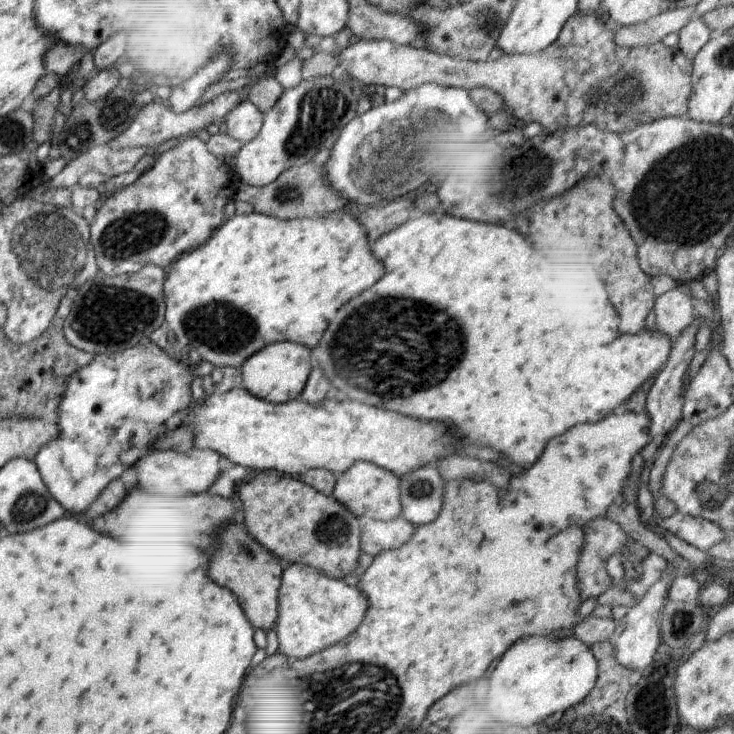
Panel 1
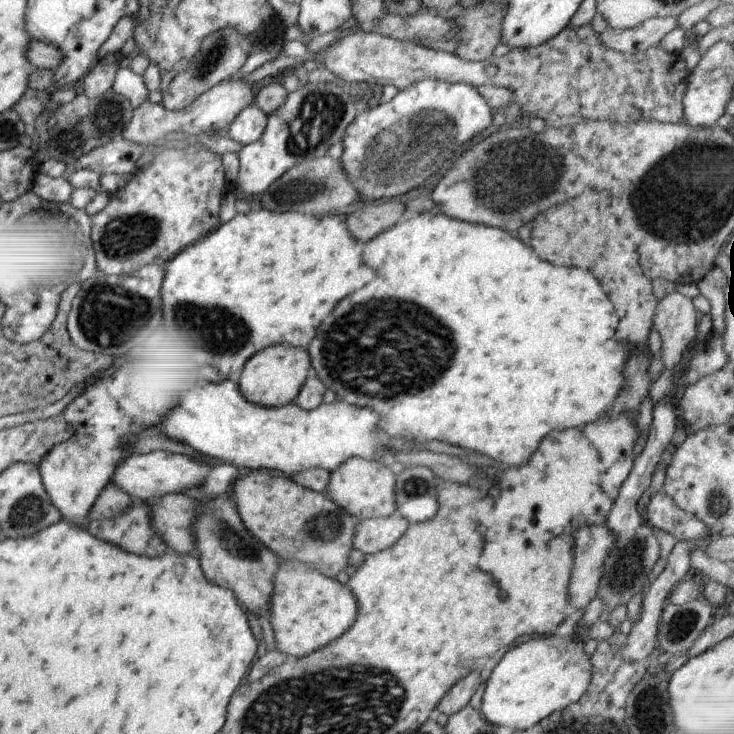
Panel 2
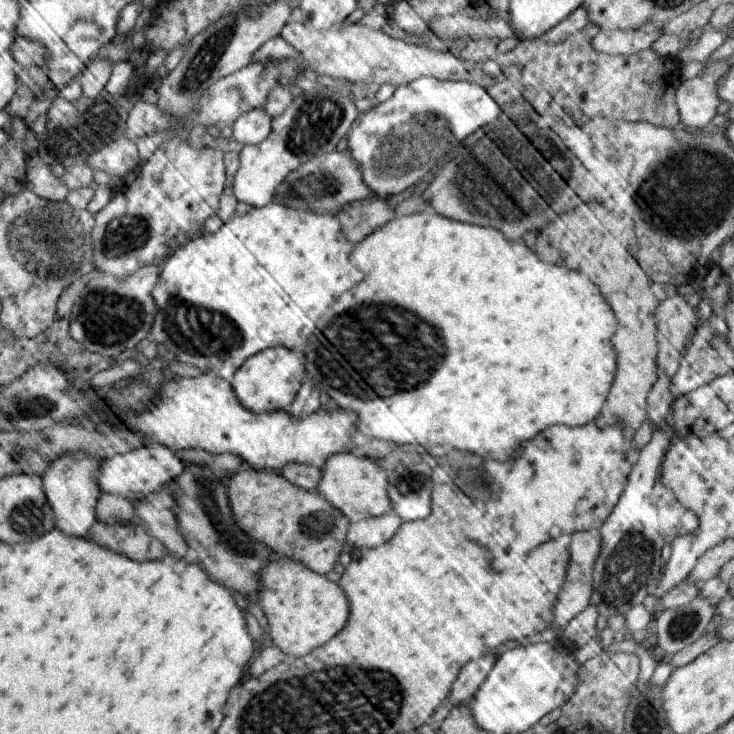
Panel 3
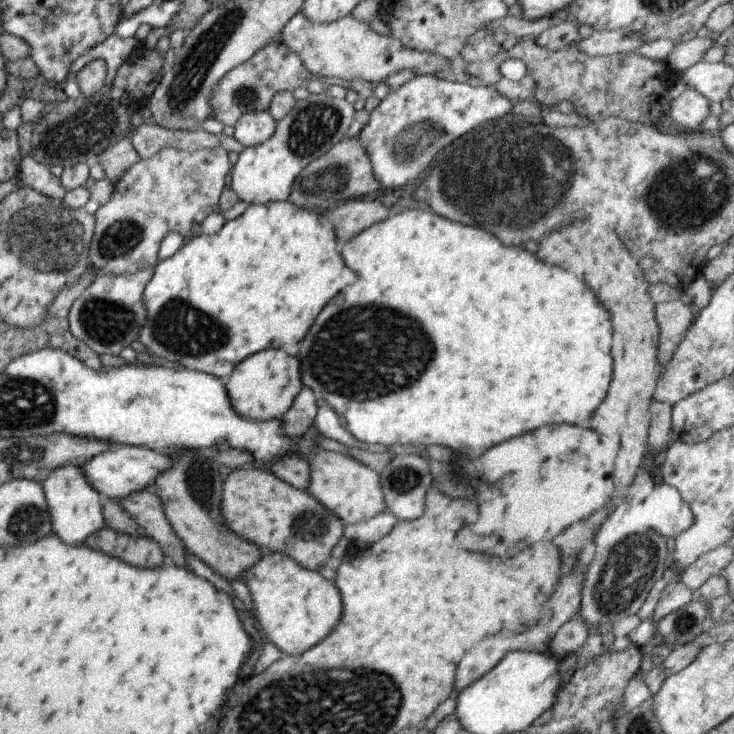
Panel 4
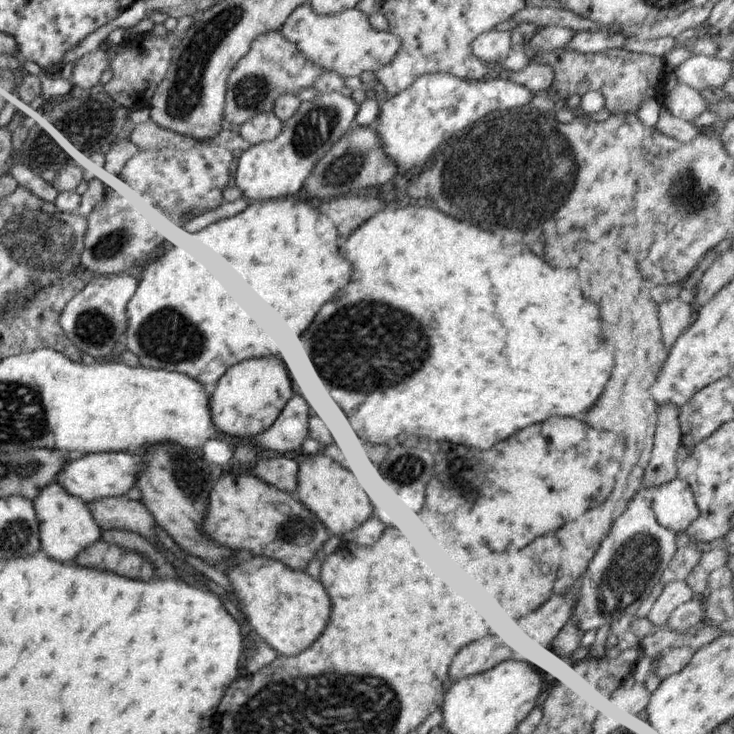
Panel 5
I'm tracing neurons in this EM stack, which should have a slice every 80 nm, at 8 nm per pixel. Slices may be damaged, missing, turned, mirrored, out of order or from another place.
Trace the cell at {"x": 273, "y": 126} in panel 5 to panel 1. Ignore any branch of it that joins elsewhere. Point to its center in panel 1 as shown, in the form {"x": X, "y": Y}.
{"x": 243, "y": 124}

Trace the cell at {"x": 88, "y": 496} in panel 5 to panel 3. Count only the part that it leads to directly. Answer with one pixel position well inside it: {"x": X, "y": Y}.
{"x": 138, "y": 474}

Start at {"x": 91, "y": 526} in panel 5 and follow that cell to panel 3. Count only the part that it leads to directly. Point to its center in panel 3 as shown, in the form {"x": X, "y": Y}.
{"x": 72, "y": 484}

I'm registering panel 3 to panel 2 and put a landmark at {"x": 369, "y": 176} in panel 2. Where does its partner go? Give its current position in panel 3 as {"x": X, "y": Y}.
{"x": 369, "y": 176}

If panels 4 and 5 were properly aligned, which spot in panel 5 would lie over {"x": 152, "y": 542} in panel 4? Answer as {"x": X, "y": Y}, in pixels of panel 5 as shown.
{"x": 145, "y": 549}

